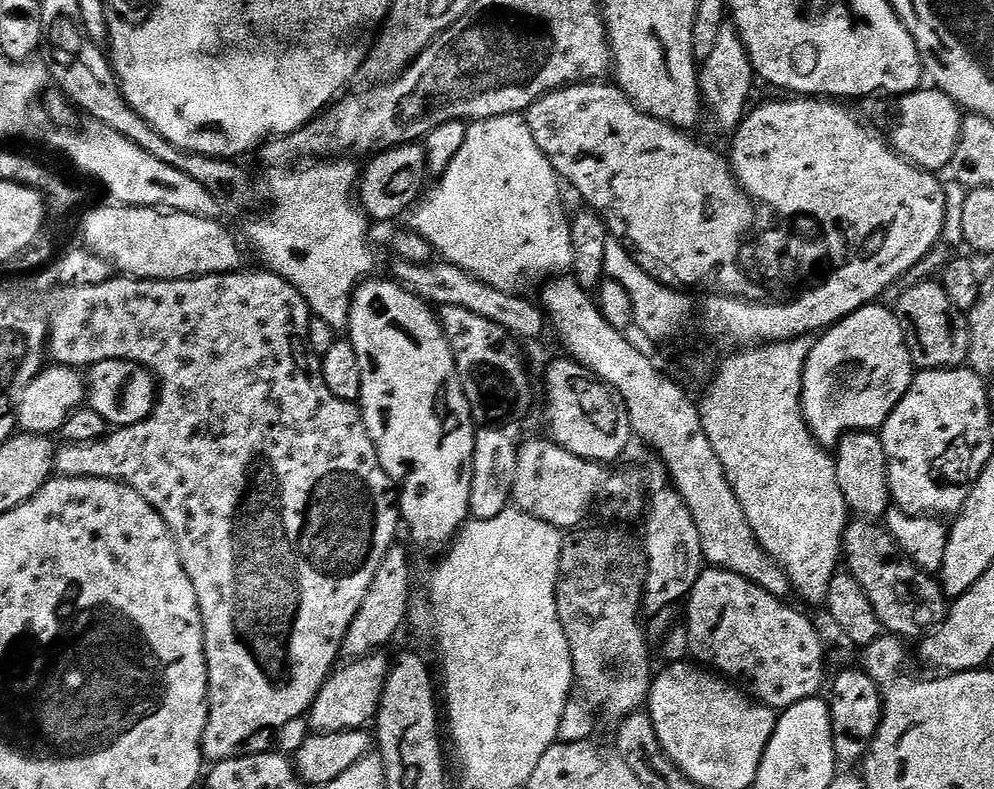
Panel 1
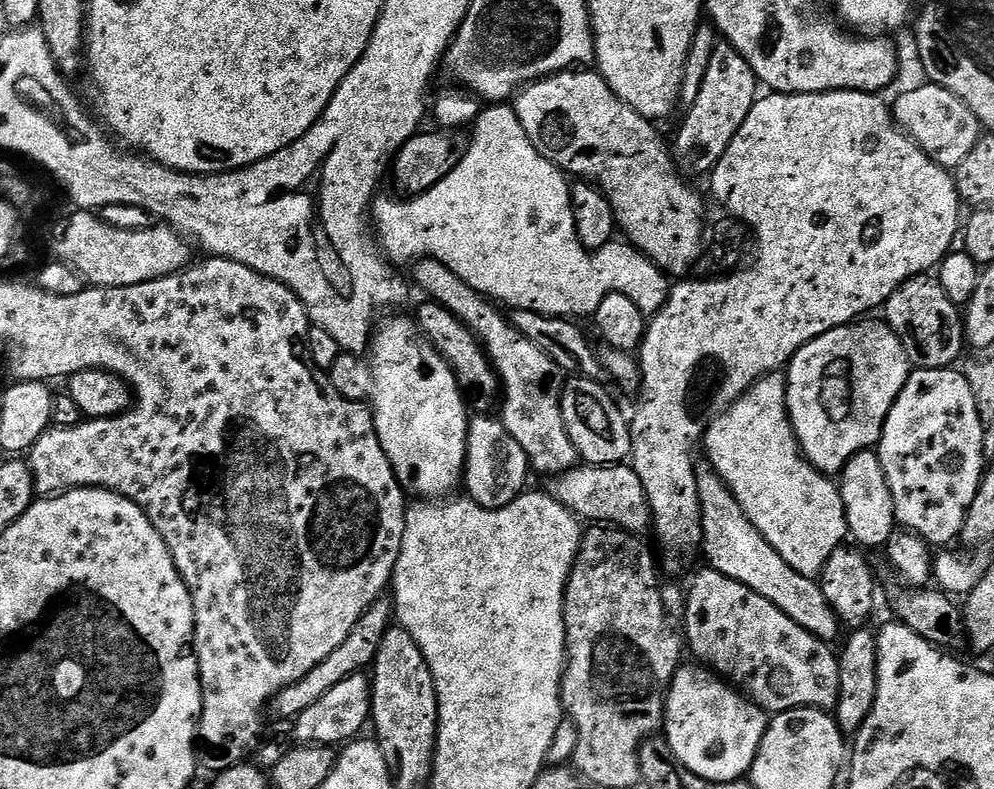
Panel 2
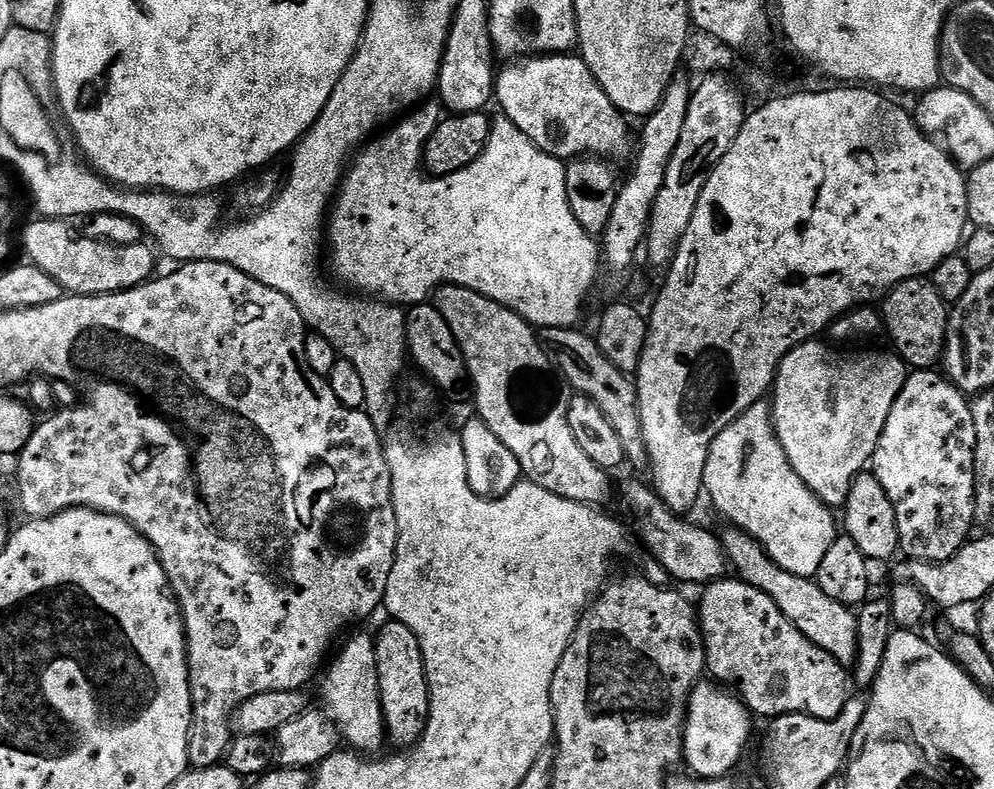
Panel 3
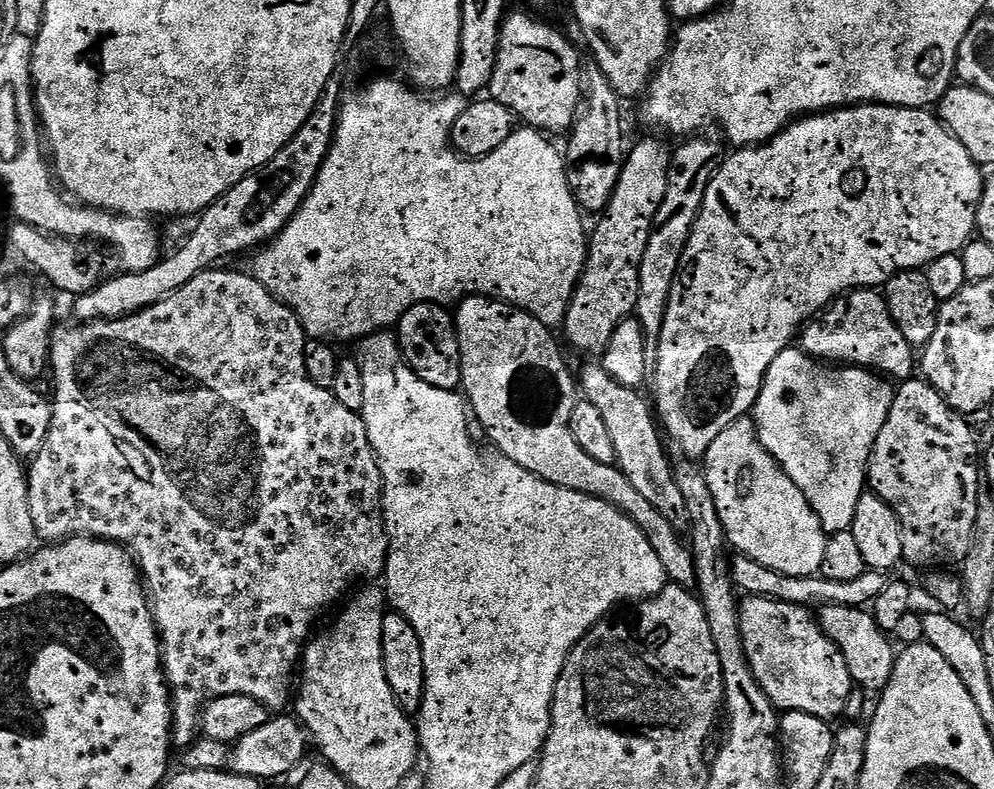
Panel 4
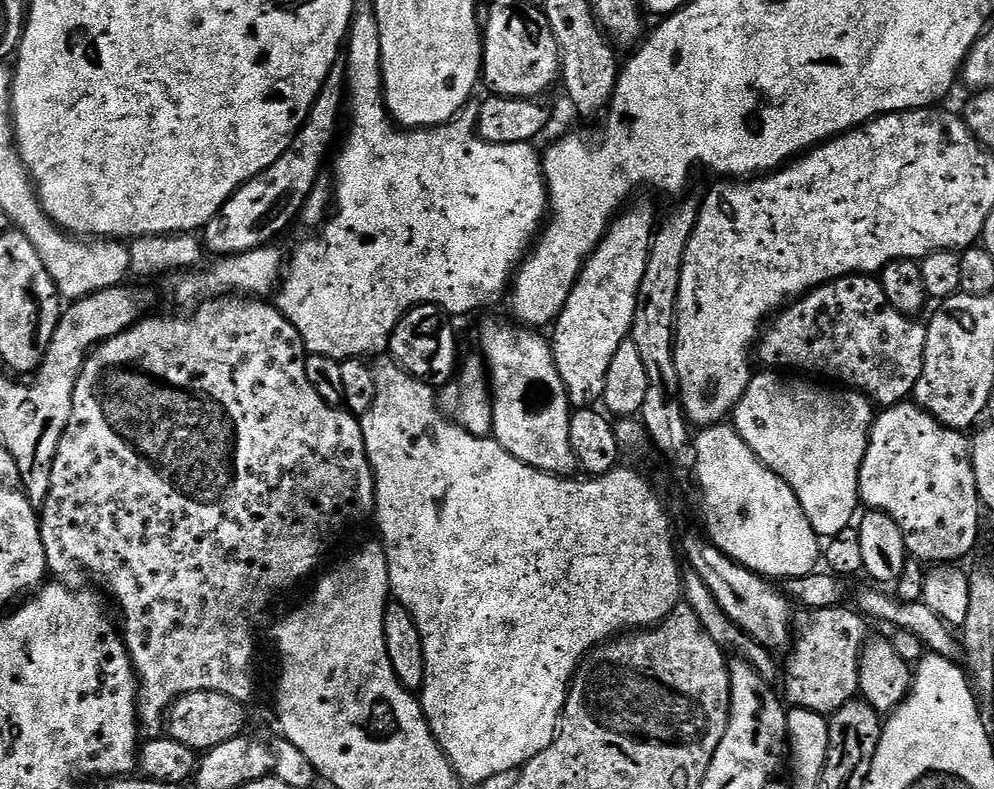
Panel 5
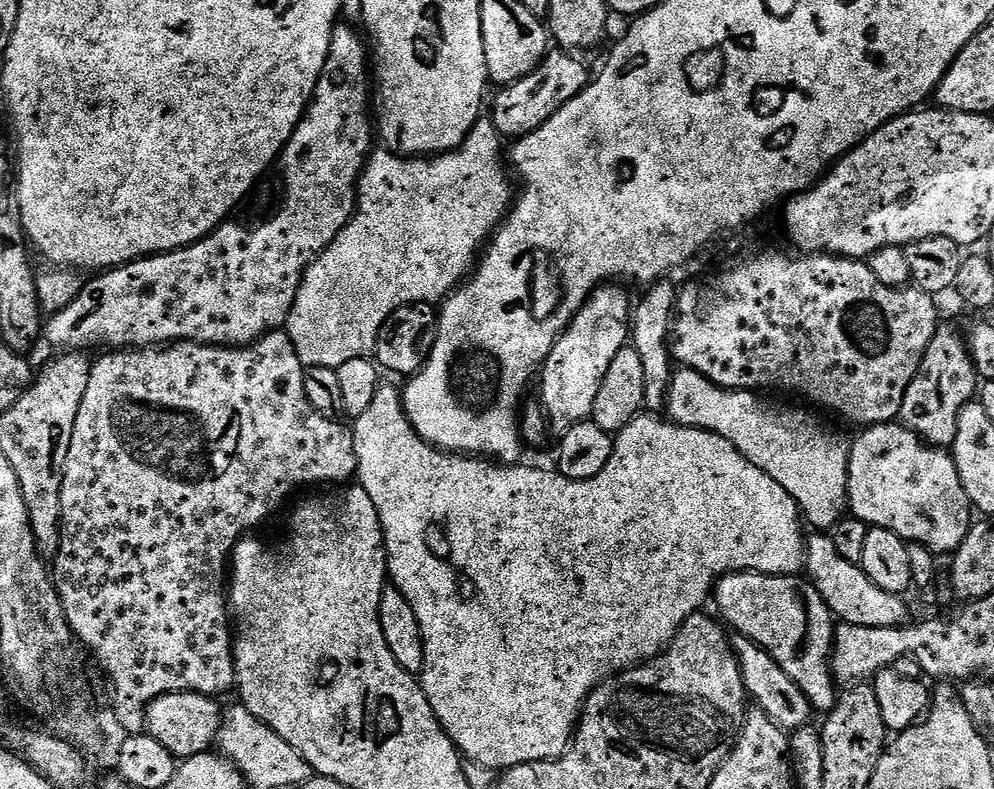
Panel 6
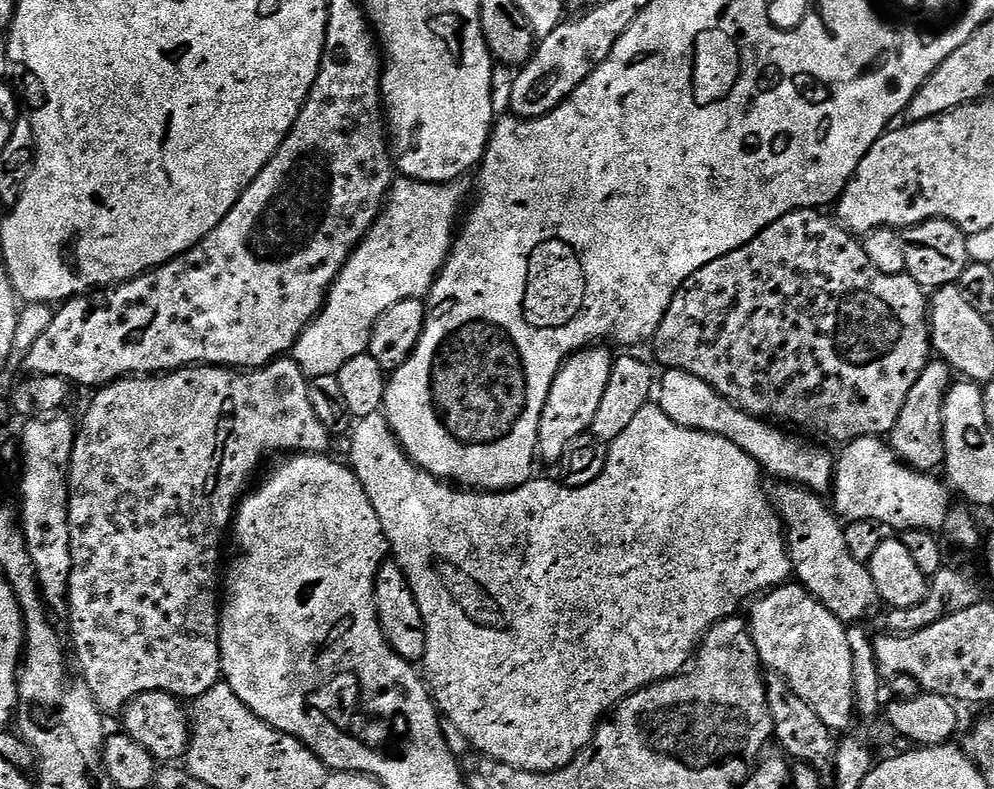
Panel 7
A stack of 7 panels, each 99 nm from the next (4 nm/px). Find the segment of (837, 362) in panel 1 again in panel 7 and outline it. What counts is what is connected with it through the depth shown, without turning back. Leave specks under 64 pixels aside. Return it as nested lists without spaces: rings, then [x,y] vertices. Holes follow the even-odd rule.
[[[669,368],[663,375],[664,377],[661,380],[659,377],[658,380],[658,403],[666,418],[678,422],[678,426],[683,428],[709,432],[734,442],[734,446],[754,458],[769,477],[777,476],[777,481],[803,486],[815,494],[824,494],[831,489],[834,479],[834,456],[826,449],[807,448],[806,445],[800,444],[799,435],[767,419],[743,412],[738,405],[722,398],[706,382],[702,382],[702,378],[686,374],[686,370]]]

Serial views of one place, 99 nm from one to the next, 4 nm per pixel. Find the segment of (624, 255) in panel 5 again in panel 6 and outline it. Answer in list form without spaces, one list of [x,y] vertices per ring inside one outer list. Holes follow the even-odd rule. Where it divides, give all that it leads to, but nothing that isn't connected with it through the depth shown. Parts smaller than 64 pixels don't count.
[[[604,282],[596,287],[544,359],[538,385],[544,399],[542,407],[547,423],[555,431],[557,428],[557,433],[563,434],[567,428],[591,417],[594,398],[598,398],[598,390],[602,387],[602,378],[606,378],[606,370],[610,370],[610,362],[614,362],[618,350],[629,343],[630,313],[634,304],[628,301],[627,290],[618,285],[616,282]]]

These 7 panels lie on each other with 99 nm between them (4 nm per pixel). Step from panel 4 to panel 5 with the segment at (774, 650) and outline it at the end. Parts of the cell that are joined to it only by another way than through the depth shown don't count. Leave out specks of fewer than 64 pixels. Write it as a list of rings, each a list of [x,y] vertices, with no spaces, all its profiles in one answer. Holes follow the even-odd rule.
[[[844,607],[817,608],[809,615],[812,617],[801,628],[799,625],[794,636],[794,643],[787,653],[787,655],[789,654],[788,661],[783,661],[782,664],[782,681],[784,680],[785,692],[783,695],[789,705],[799,706],[811,712],[831,714],[849,704],[859,693],[860,653],[864,651],[864,645],[870,636],[867,628],[869,625],[859,611],[851,612],[850,609]]]

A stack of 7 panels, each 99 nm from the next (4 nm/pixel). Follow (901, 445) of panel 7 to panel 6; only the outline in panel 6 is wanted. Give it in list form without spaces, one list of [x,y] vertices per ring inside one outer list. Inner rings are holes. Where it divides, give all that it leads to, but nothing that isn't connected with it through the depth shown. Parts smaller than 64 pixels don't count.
[[[937,327],[936,337],[930,342],[922,362],[918,366],[918,374],[914,374],[914,382],[906,390],[906,398],[902,398],[902,410],[898,417],[911,432],[917,432],[925,444],[933,448],[951,449],[954,438],[958,434],[958,418],[966,405],[973,403],[978,396],[978,377],[976,367],[972,365],[972,358],[963,335],[956,336],[952,328]]]

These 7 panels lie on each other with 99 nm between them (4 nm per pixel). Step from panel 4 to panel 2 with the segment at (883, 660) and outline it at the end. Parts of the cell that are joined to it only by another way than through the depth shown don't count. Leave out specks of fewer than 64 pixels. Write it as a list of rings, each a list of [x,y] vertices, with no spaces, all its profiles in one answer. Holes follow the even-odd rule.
[[[699,465],[696,482],[699,486],[703,518],[702,556],[703,559],[708,559],[707,567],[734,582],[742,582],[742,586],[754,590],[754,594],[762,594],[762,598],[774,602],[774,606],[778,606],[782,614],[794,618],[798,626],[802,626],[819,640],[832,642],[842,631],[842,625],[826,602],[826,594],[822,594],[819,583],[811,576],[798,574],[798,570],[787,564],[778,550],[774,550],[774,546],[770,546],[770,542],[762,538],[760,531],[746,518],[741,504],[716,472],[707,465]]]

